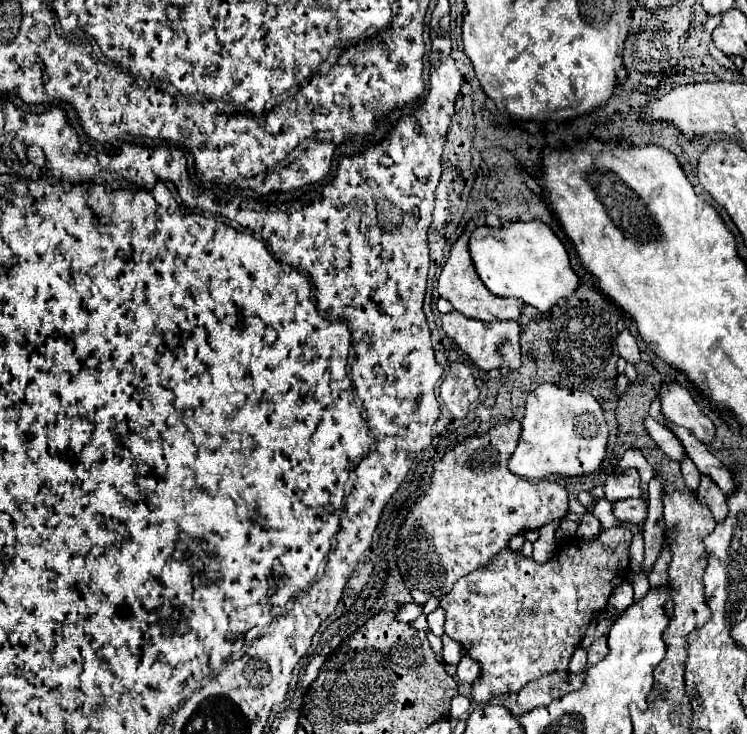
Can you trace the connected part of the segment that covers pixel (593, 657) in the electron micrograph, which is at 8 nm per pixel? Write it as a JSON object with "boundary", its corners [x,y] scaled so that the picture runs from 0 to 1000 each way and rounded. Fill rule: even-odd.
{"boundary":[[[798,869],[798,875],[793,875],[793,880],[787,883],[787,907],[795,907],[798,902],[803,902],[809,894],[814,891],[814,880],[811,880],[811,869]]]}

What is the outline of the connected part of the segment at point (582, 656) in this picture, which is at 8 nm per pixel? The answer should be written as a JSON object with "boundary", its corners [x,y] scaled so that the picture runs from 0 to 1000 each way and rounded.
{"boundary":[[[774,880],[768,888],[771,888],[771,891],[766,891],[766,899],[763,899],[760,913],[768,916],[768,918],[771,918],[771,916],[784,916],[787,907],[784,907],[784,888],[782,888],[782,883]]]}

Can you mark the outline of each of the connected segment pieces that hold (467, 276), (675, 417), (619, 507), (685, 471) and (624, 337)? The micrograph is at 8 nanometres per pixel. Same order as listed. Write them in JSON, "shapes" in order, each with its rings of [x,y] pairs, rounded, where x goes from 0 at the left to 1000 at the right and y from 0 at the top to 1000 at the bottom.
{"shapes":[[[[640,292],[640,297],[629,300],[624,305],[624,313],[618,316],[618,322],[608,330],[605,341],[602,341],[602,349],[589,371],[589,379],[586,379],[586,398],[592,406],[602,409],[605,417],[618,425],[621,431],[627,433],[637,433],[637,436],[645,436],[645,439],[664,439],[664,436],[693,436],[696,433],[696,409],[691,406],[669,406],[669,403],[661,403],[659,398],[653,398],[653,392],[648,392],[645,381],[637,376],[637,368],[635,368],[635,360],[632,360],[632,351],[629,351],[629,343],[627,343],[627,327],[632,322],[632,316],[637,313],[637,308],[651,308],[651,294],[648,292]]],[[[905,523],[886,526],[884,548],[886,548],[886,564],[902,578],[926,586],[937,602],[950,605],[959,599],[959,586],[953,572],[940,564],[940,559],[918,534],[918,529]]],[[[849,678],[849,681],[833,681],[819,687],[822,689],[822,700],[827,708],[833,711],[849,711],[849,714],[862,714],[865,711],[865,695],[867,687],[859,678]]],[[[916,624],[913,629],[910,629],[910,635],[913,635],[913,649],[916,649],[916,657],[918,657],[918,662],[924,665],[924,668],[932,668],[934,662],[937,662],[937,640],[932,638],[932,632],[924,627],[924,624]]],[[[833,450],[827,455],[827,482],[843,493],[843,496],[854,496],[857,493],[857,477],[854,477],[854,469],[851,469],[851,460],[841,452],[841,450]]]]}

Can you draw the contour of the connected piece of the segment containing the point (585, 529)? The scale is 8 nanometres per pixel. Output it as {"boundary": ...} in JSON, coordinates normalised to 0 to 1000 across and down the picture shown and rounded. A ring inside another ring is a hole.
{"boundary":[[[784,698],[776,708],[776,719],[774,719],[774,733],[784,733],[784,736],[795,736],[795,730],[801,730],[806,725],[803,719],[803,711],[790,700]]]}

